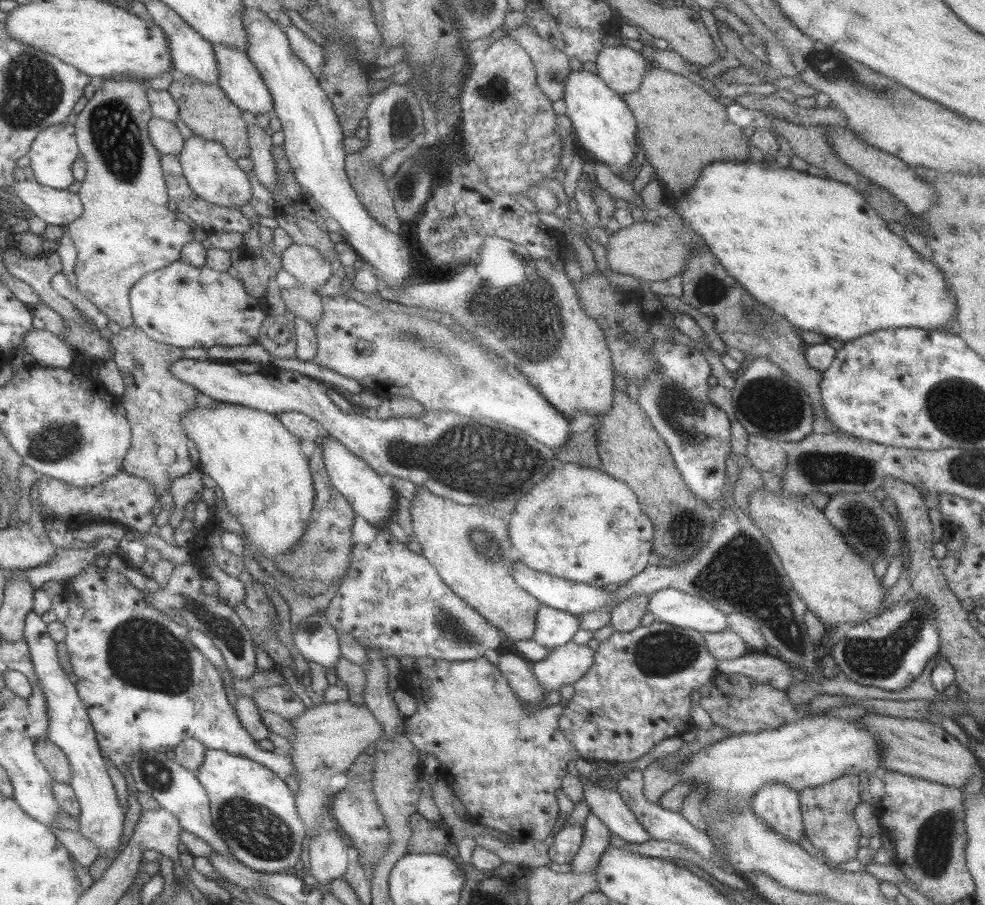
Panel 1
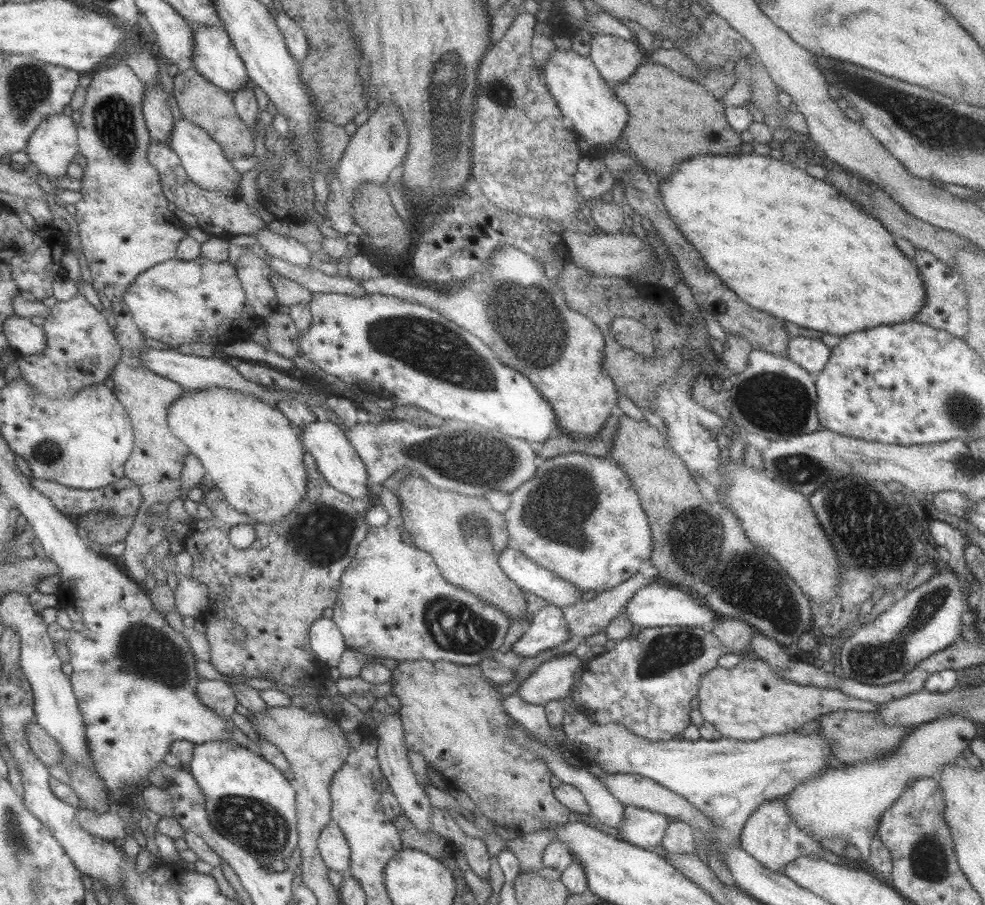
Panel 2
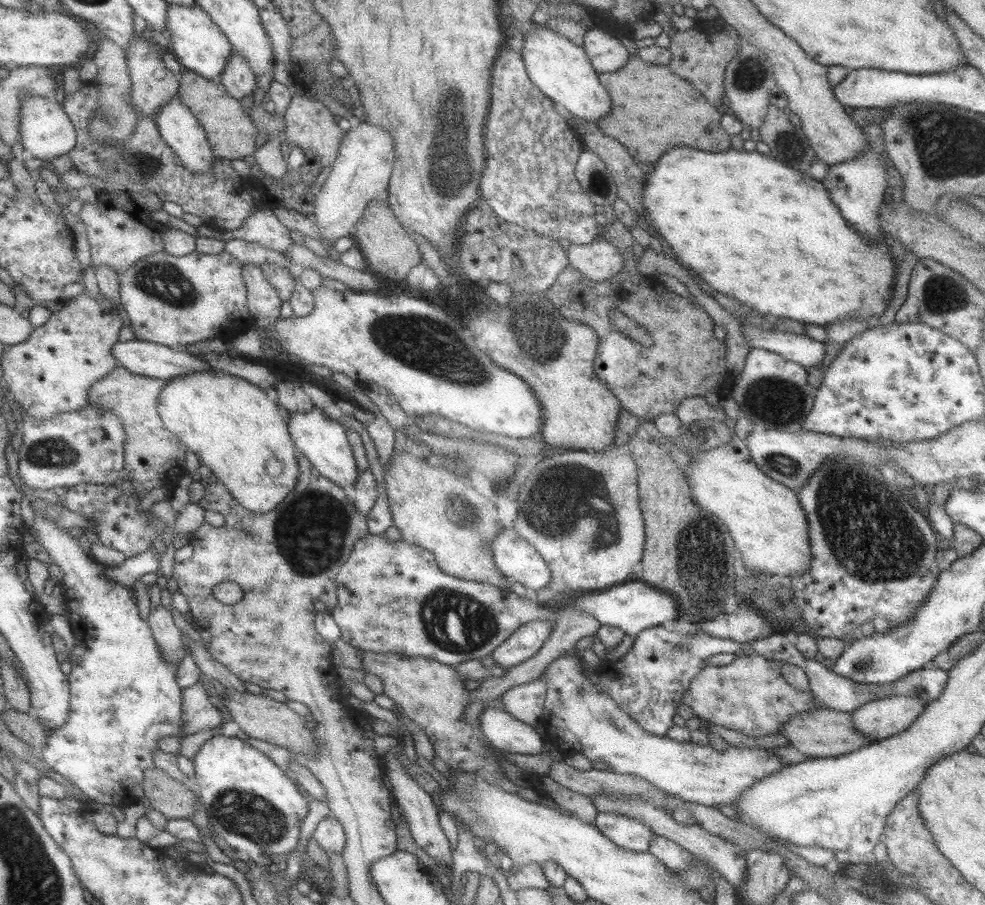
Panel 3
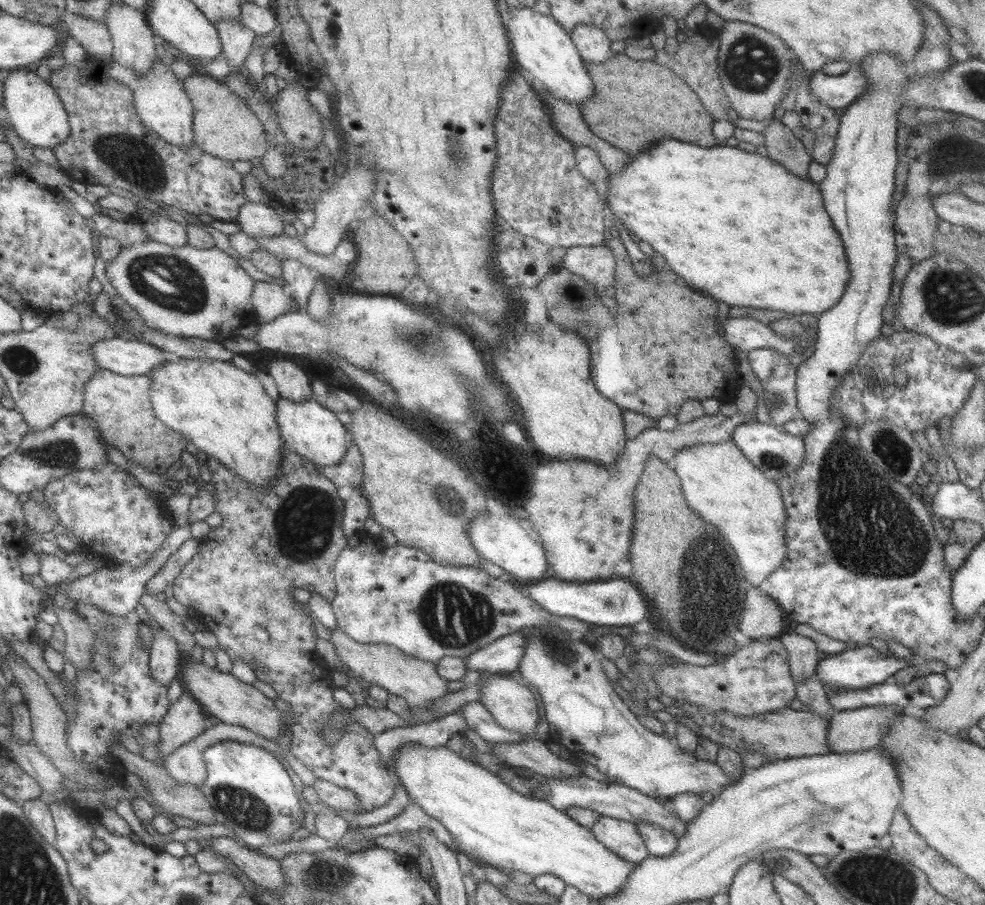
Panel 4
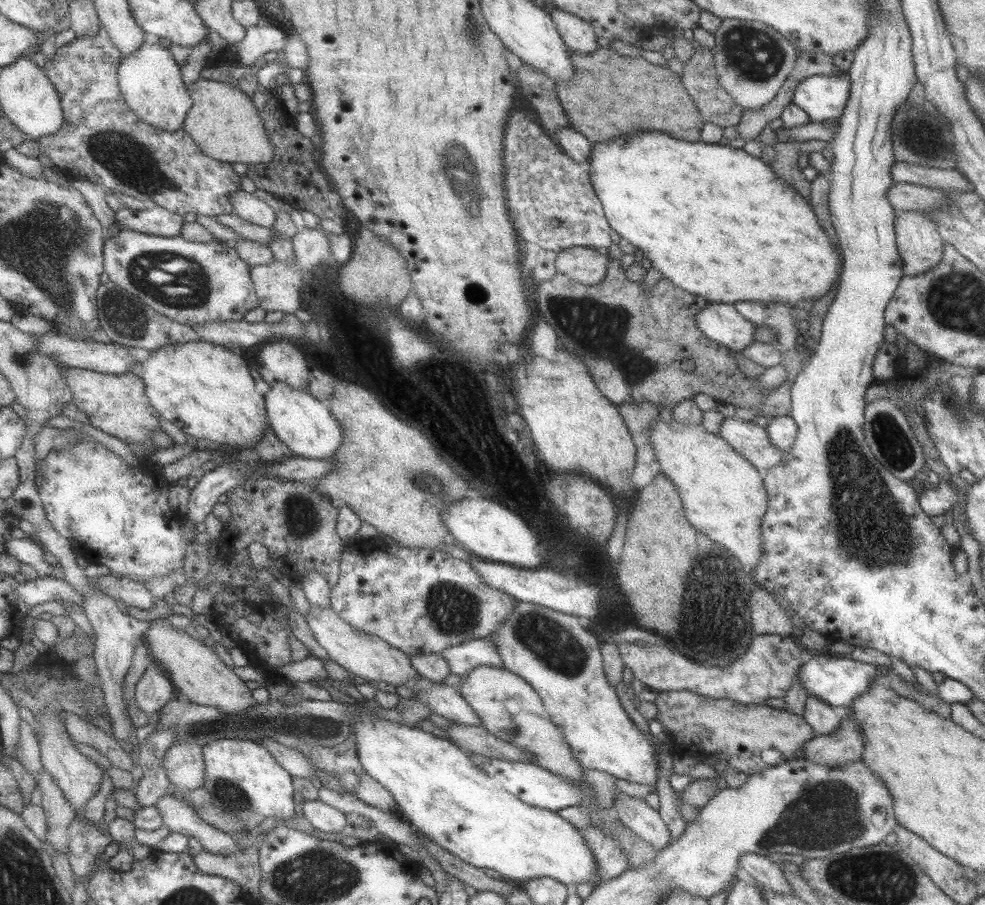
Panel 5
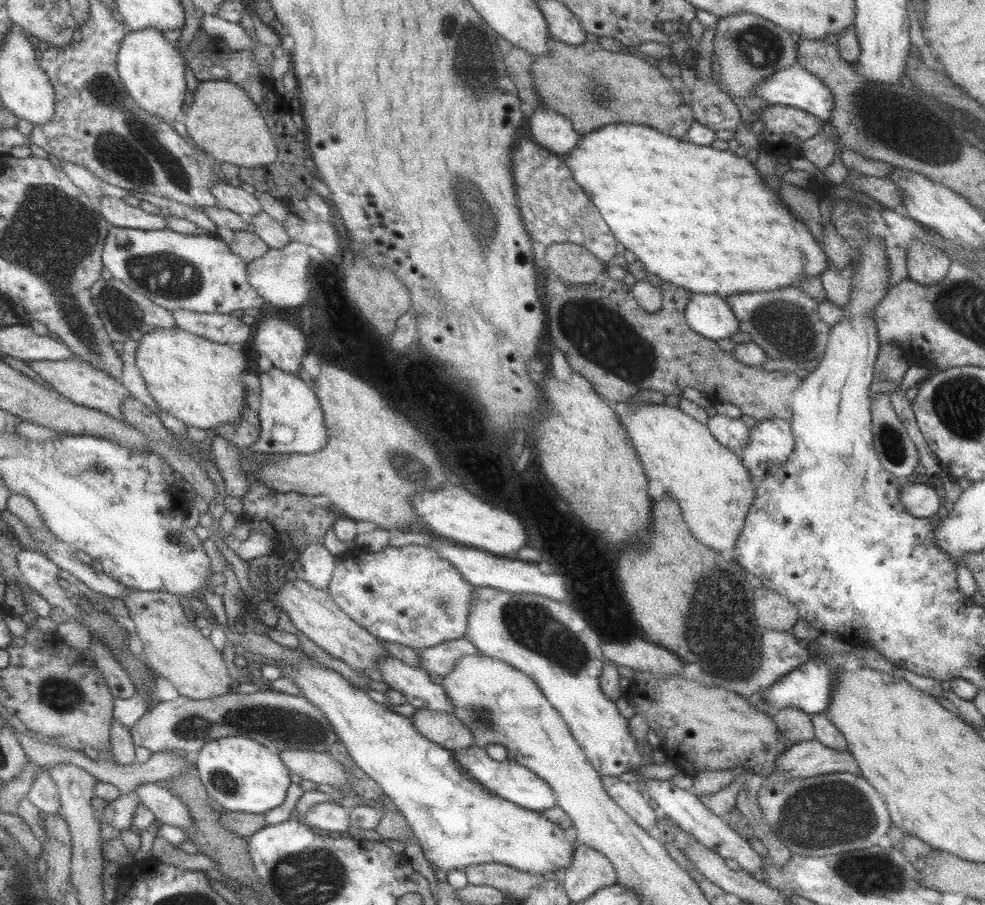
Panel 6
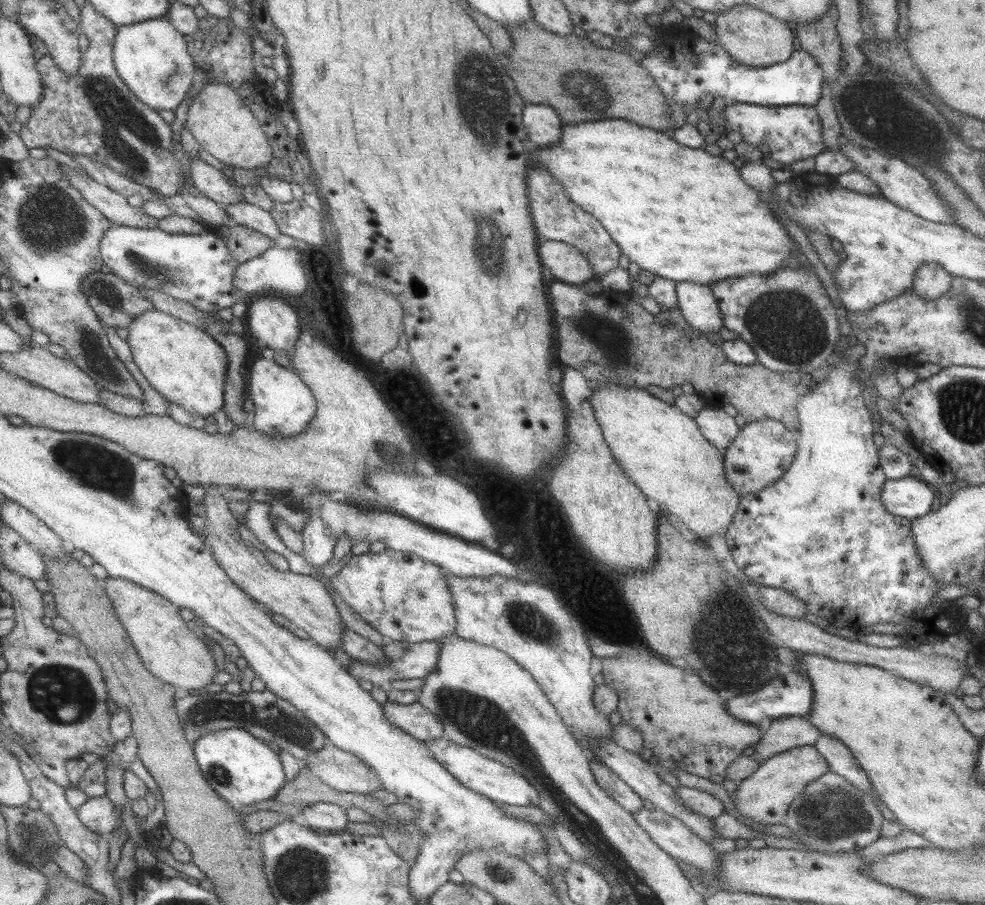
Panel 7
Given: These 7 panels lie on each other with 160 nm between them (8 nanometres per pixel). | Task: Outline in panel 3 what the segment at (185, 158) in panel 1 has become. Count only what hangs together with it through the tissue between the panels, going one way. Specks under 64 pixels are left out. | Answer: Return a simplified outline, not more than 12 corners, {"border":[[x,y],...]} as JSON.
{"border":[[177,95],[152,121],[185,168],[202,173],[215,156]]}

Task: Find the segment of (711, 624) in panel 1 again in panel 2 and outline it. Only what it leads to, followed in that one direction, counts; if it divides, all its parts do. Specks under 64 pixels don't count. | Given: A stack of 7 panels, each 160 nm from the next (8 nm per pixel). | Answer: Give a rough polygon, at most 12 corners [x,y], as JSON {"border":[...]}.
{"border":[[641,586],[620,615],[640,628],[710,628],[713,613],[681,588]]}

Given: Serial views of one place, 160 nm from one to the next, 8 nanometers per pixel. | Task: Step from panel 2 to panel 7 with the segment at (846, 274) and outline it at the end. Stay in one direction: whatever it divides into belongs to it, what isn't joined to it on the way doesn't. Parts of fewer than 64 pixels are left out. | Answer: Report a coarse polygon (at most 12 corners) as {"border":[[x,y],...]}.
{"border":[[625,120],[529,153],[639,269],[796,258],[738,169]]}

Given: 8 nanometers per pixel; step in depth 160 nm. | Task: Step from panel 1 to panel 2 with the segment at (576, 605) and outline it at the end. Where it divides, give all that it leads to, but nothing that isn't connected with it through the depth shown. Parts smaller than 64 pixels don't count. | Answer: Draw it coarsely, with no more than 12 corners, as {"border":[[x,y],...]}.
{"border":[[511,544],[496,561],[523,592],[560,609],[583,591],[535,564]]}

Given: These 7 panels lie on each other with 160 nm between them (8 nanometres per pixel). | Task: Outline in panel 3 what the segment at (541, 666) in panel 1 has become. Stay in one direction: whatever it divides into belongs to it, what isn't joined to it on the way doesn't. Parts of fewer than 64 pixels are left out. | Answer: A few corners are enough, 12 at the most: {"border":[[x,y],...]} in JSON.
{"border":[[542,677],[498,698],[501,711],[535,728],[543,714]]}

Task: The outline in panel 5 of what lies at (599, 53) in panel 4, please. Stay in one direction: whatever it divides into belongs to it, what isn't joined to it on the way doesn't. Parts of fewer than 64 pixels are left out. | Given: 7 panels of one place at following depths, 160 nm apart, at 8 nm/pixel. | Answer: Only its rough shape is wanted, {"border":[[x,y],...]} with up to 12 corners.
{"border":[[555,7],[550,19],[569,50],[599,46],[591,26]]}

